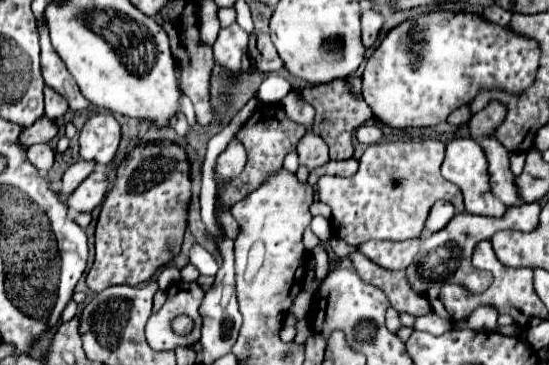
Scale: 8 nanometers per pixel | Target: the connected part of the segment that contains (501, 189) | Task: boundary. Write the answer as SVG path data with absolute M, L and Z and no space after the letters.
M485 136L479 144L487 156L491 192L507 206L519 206L521 200L517 198L517 186L513 186L515 176L509 168L509 152L501 146L501 142L497 142L495 136Z

